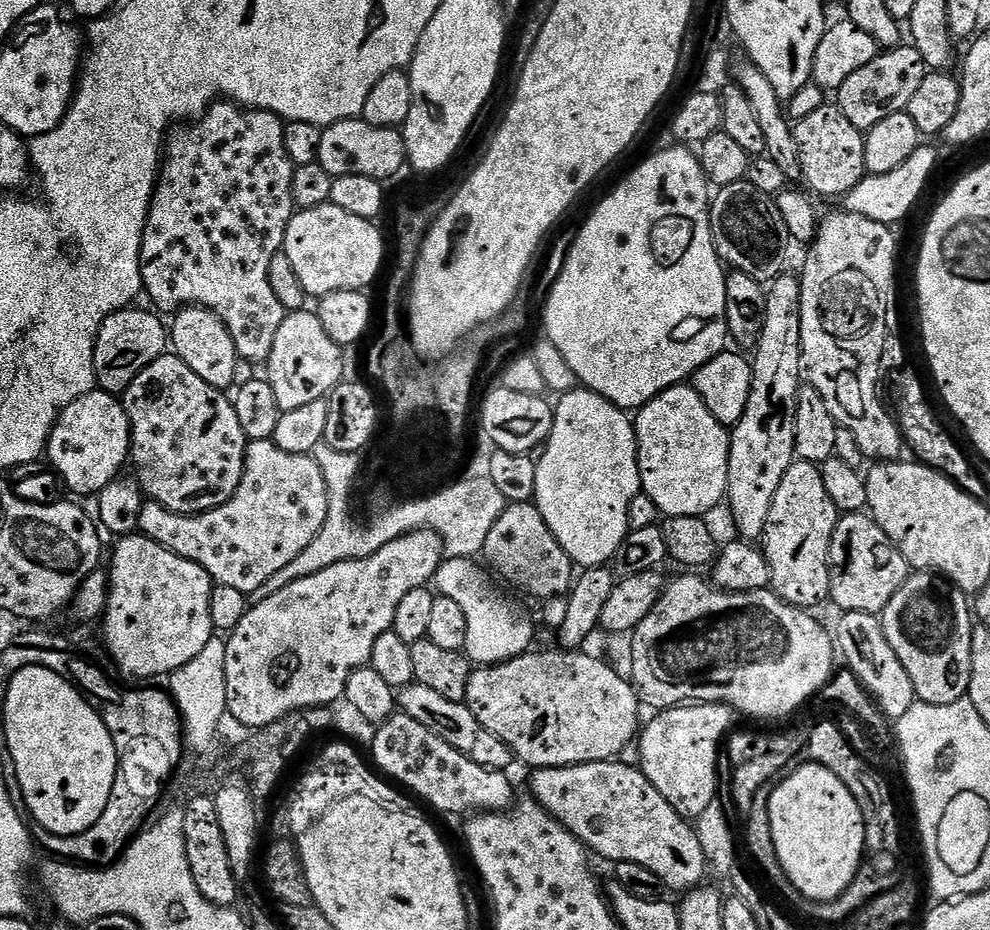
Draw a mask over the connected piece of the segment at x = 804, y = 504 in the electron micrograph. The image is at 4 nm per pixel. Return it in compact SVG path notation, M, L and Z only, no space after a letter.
M797 459L786 470L778 494L774 494L762 537L762 551L772 575L771 591L787 604L812 610L815 604L829 599L828 555L837 519L838 505L826 490L820 468L808 460Z

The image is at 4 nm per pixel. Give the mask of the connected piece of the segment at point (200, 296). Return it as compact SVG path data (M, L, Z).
M217 102L199 117L195 122L187 126L176 126L171 129L166 140L166 155L162 160L162 167L158 173L156 187L152 194L152 205L148 211L146 230L142 238L142 250L140 251L140 277L144 279L143 291L157 304L155 307L172 308L179 310L185 306L199 306L208 308L230 330L234 338L236 355L241 361L249 360L252 364L263 365L270 358L270 350L274 350L274 338L278 335L278 326L282 326L286 315L282 302L274 295L270 286L270 262L274 254L278 254L284 247L284 235L294 215L292 202L292 173L294 163L288 153L288 140L284 137L285 121L272 112L261 108L245 108L235 102Z

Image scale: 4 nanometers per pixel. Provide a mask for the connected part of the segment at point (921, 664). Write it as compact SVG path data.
M916 570L909 575L907 582L898 590L898 594L890 598L890 602L879 617L879 622L886 634L886 642L890 642L890 650L898 654L898 662L906 666L906 674L910 674L910 682L914 682L917 701L925 704L949 704L967 697L972 673L974 627L974 612L970 607L969 593L963 592L943 576Z

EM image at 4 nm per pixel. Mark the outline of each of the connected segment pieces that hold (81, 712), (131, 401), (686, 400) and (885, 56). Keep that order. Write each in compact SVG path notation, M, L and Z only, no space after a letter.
M26 666L19 668L11 673L8 684L8 693L4 696L4 740L8 743L8 756L12 759L12 768L16 771L16 780L14 776L14 784L20 787L20 792L24 795L23 807L28 807L27 815L37 820L46 831L52 836L68 836L64 838L74 838L78 834L82 834L90 826L94 826L94 822L98 822L98 818L102 818L102 810L106 810L106 802L110 802L110 790L114 790L114 778L118 770L118 754L114 746L114 738L110 738L110 730L106 726L104 719L97 714L96 709L88 703L88 699L82 692L76 688L71 680L64 679L54 670L46 670L42 666Z
M174 354L159 356L154 363L146 366L136 375L134 382L130 382L128 389L122 393L122 403L128 415L128 429L132 432L130 464L131 467L136 467L134 476L145 497L158 501L172 512L178 512L183 516L196 516L199 512L208 512L211 508L226 502L234 494L234 490L238 490L238 482L242 482L244 459L250 441L248 435L242 430L242 422L238 422L238 414L234 410L232 400L224 396L227 395L221 389L210 386L210 382L202 382L202 378L198 378L198 374L194 374L194 370L190 370L190 366L186 366L186 362L182 362Z
M687 383L675 384L662 394L639 409L634 416L636 429L636 457L640 471L640 487L650 498L654 498L654 506L665 517L699 516L707 517L711 508L725 503L728 494L728 463L730 462L729 429L702 402L695 387Z
M905 42L901 48L892 48L889 52L881 51L874 58L874 62L866 62L842 82L840 88L835 89L834 103L836 107L858 126L858 130L867 133L869 128L878 126L882 118L890 118L890 114L898 114L905 111L914 98L918 86L922 86L922 78L928 76L930 69L918 50L911 43Z

